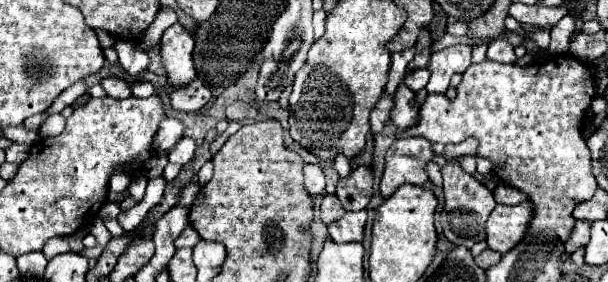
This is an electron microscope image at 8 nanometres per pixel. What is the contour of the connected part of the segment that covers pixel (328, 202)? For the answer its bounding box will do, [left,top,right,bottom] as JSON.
[320,195,346,225]

